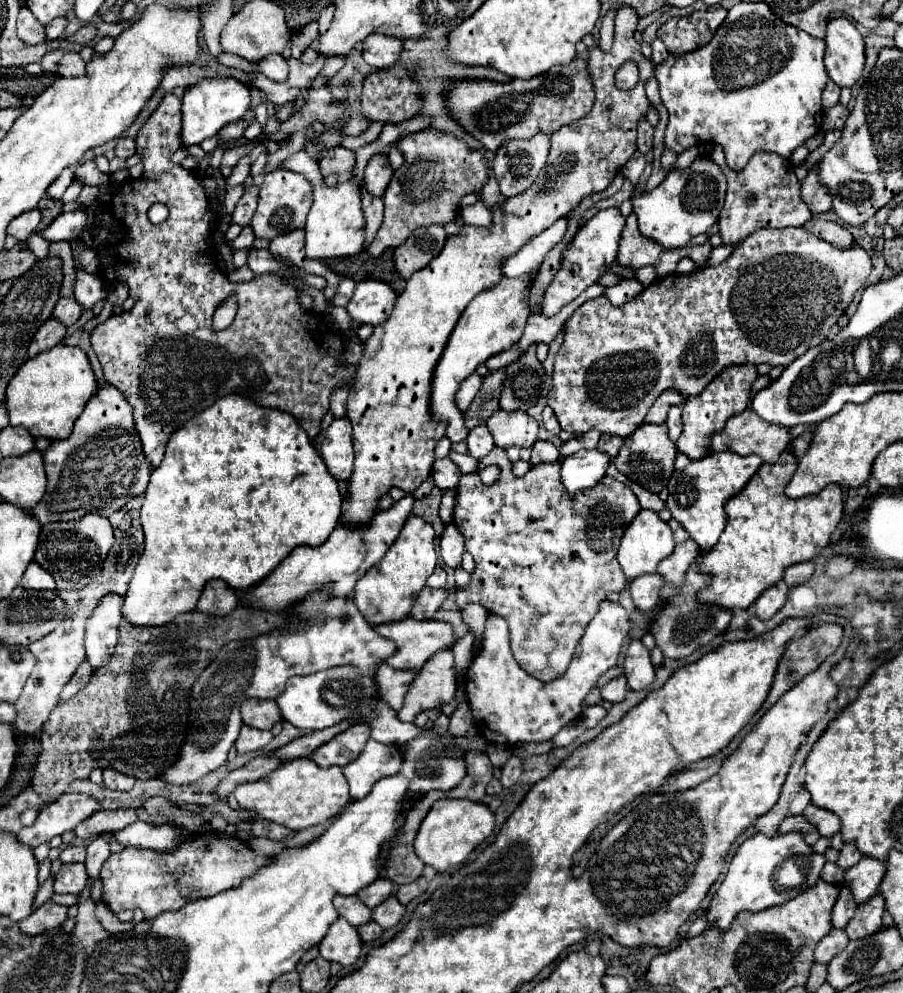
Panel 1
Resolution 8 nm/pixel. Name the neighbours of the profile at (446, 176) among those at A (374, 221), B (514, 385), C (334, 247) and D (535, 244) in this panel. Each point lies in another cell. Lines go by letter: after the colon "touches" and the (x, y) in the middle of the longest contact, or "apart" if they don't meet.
A: touches (380, 223)
B: apart
C: touches (411, 133)
D: apart

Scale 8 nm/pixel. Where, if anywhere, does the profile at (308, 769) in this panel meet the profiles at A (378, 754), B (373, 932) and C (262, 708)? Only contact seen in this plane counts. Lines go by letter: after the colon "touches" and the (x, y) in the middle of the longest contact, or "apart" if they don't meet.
A: touches (347, 783)
B: apart
C: apart

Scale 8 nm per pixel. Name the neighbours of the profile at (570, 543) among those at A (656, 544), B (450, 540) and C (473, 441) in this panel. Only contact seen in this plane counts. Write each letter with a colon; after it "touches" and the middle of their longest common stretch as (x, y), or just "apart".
A: touches (619, 544)
B: touches (461, 534)
C: touches (487, 454)

